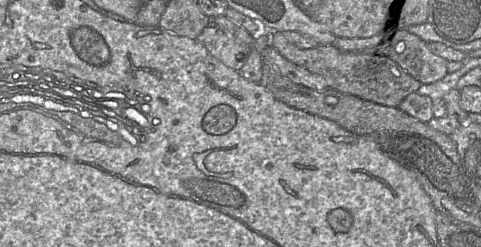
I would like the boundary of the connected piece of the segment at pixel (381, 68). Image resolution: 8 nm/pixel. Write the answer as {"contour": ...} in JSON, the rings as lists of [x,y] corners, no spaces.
{"contour":[[[278,32],[270,38],[270,46],[275,48],[287,60],[306,68],[313,74],[322,76],[326,81],[327,88],[336,89],[380,105],[398,107],[400,102],[407,95],[416,92],[420,85],[395,61],[363,39],[337,37],[331,44],[317,43],[316,47],[303,49],[294,43],[290,43],[282,32]]]}

